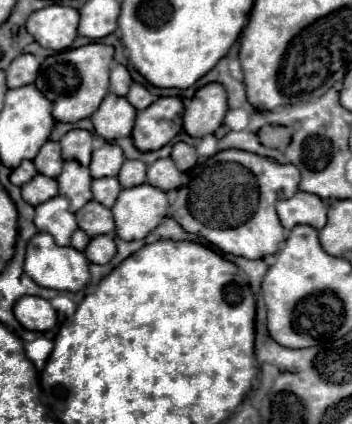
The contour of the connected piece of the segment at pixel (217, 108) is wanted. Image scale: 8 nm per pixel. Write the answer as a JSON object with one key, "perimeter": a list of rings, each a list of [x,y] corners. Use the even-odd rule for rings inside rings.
{"perimeter":[[[220,83],[200,87],[186,105],[184,129],[190,137],[204,137],[214,133],[228,111],[226,89]]]}

